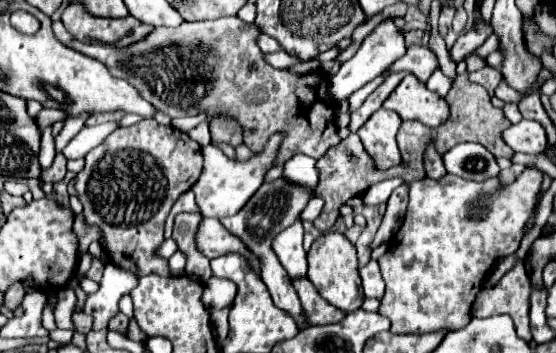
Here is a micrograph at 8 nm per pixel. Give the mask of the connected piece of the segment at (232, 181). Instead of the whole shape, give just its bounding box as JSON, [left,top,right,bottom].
[192,132,284,218]

